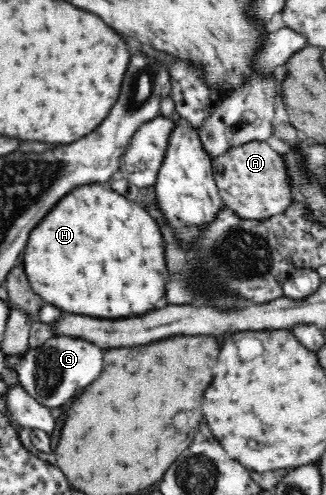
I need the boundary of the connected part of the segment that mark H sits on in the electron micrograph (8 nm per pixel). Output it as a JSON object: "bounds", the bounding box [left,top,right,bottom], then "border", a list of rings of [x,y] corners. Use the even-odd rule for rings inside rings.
{"bounds":[22,183,167,319],"border":[[[85,183],[82,186],[74,186],[67,195],[61,199],[39,223],[39,227],[31,229],[29,234],[29,243],[25,247],[22,267],[24,268],[27,280],[34,293],[41,295],[46,303],[58,307],[63,313],[77,313],[77,315],[91,315],[91,317],[103,317],[103,319],[123,319],[123,317],[133,317],[133,315],[143,315],[155,309],[155,303],[163,299],[165,293],[165,283],[167,283],[167,269],[165,262],[165,251],[163,249],[163,240],[159,234],[157,222],[151,218],[149,212],[143,208],[138,201],[127,199],[125,196],[117,193],[111,187],[103,183]]]}

